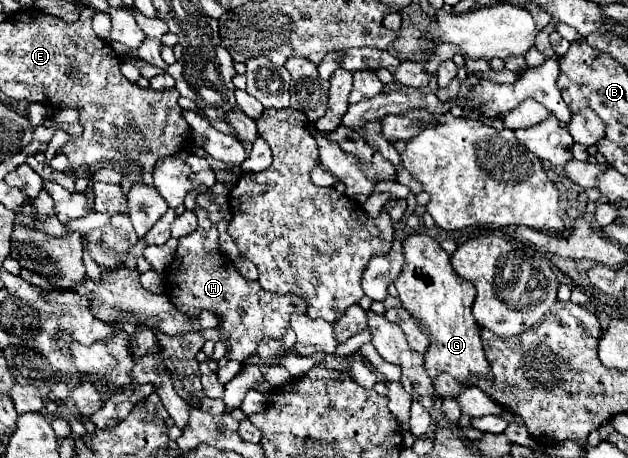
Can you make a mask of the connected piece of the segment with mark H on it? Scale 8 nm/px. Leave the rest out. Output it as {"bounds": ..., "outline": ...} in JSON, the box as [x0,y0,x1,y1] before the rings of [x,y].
{"bounds":[164,192,306,366],"outline":[[[190,192],[186,196],[184,206],[196,212],[200,226],[190,236],[178,240],[176,256],[164,276],[166,296],[184,314],[196,316],[200,310],[212,310],[220,314],[220,330],[230,338],[228,354],[224,360],[220,360],[220,366],[228,360],[248,360],[256,354],[256,346],[262,338],[280,338],[290,328],[290,316],[306,312],[306,300],[296,294],[266,292],[258,282],[242,278],[234,262],[220,252],[216,224],[206,218],[206,210],[196,206],[196,192]]]}

